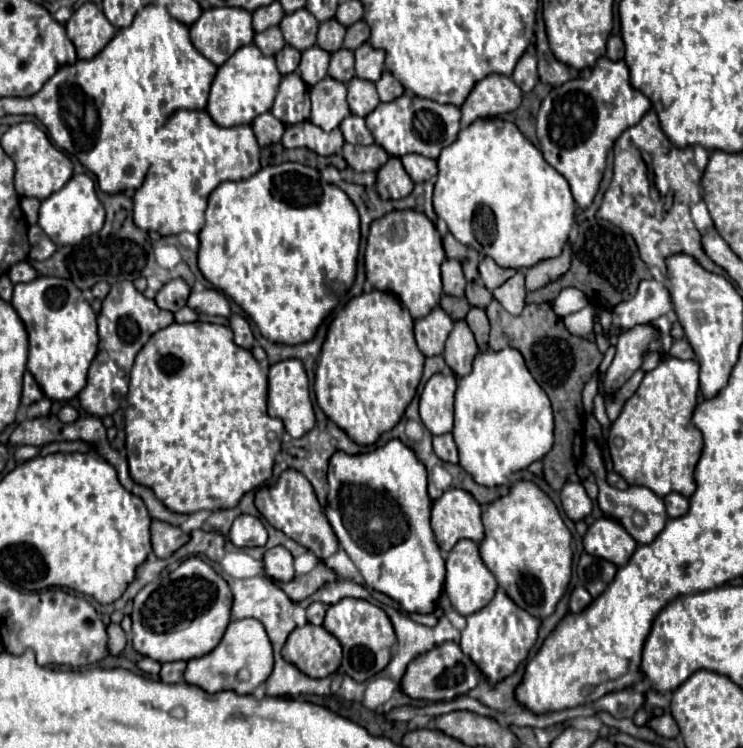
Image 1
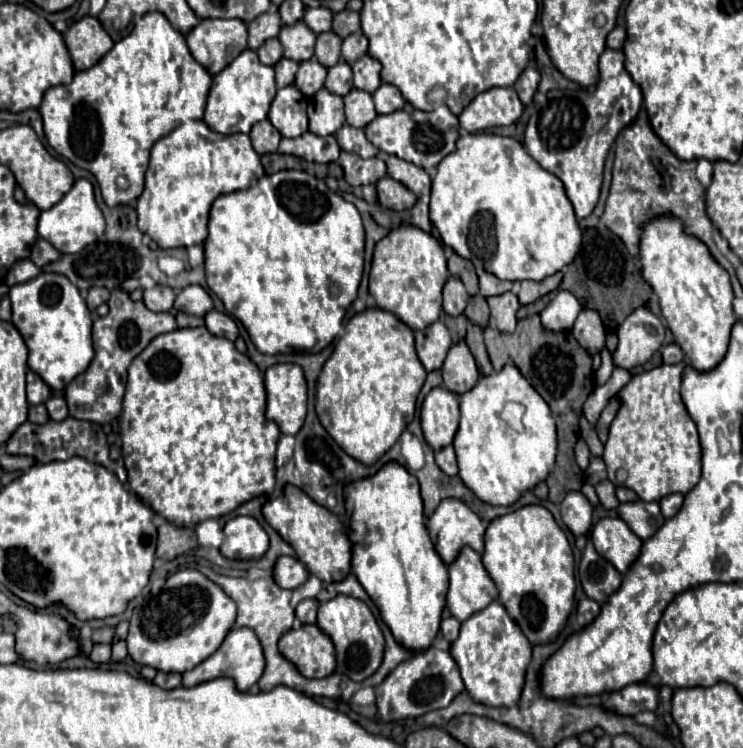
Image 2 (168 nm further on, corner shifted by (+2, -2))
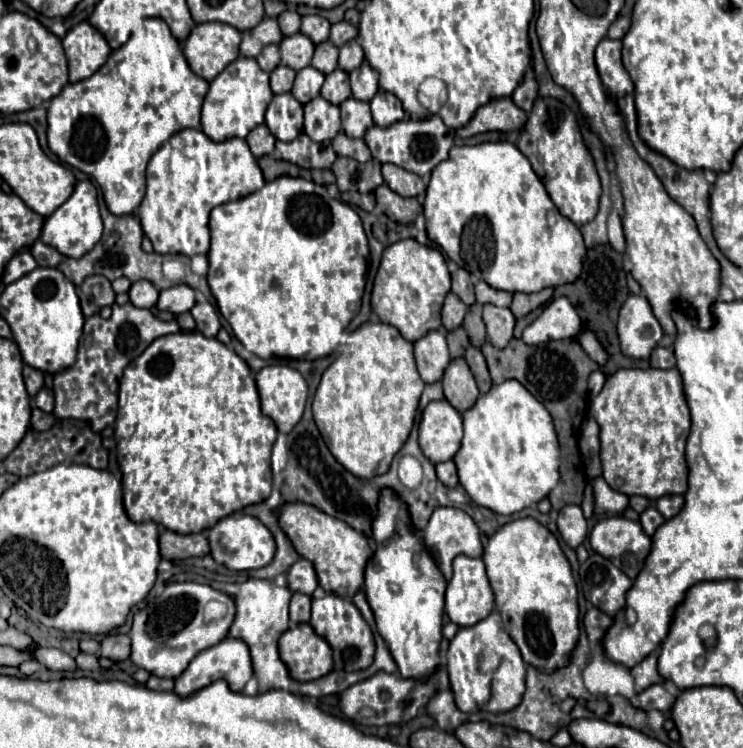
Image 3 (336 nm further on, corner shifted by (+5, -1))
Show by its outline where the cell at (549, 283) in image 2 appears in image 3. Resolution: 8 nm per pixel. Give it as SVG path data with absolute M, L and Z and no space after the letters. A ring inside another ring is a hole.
M542 289L540 293L532 293L532 295L524 295L524 293L514 293L514 301L510 305L510 311L514 313L516 319L528 315L530 311L538 309L540 305L544 305L546 301L550 301L552 297L552 289Z

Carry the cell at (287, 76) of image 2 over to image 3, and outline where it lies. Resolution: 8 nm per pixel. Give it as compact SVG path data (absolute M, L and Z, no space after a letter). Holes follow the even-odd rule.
M278 65L272 73L270 73L270 87L272 91L278 95L278 93L288 93L294 85L294 77L296 77L296 71L294 69L288 69L284 65Z

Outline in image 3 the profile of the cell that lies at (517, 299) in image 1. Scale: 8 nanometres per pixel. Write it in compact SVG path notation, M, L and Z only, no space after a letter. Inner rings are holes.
M484 305L484 325L486 325L486 333L490 343L496 349L504 349L508 345L508 341L512 339L512 331L514 331L514 315L510 309L500 309L496 305Z

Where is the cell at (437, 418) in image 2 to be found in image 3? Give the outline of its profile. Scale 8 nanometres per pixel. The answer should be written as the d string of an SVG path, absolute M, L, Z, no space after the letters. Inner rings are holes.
M432 401L420 421L420 449L432 465L454 459L462 441L462 415L448 401Z

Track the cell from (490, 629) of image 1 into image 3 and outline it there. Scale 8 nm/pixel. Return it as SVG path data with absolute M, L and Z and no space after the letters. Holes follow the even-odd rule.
M492 611L486 619L472 627L462 627L450 641L446 659L450 689L454 693L456 707L462 713L504 713L520 703L520 697L524 695L526 665L520 657L520 651L516 649L516 643L504 631L498 611Z

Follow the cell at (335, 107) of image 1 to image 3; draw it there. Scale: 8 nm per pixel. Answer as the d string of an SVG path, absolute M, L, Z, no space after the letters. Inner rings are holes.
M322 97L304 105L304 133L312 141L330 141L340 131L340 109Z

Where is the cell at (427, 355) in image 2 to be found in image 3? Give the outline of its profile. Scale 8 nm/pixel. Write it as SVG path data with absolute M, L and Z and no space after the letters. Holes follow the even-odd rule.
M444 329L430 331L426 337L416 341L414 355L416 355L418 373L424 379L424 383L438 383L444 375L444 369L450 363Z

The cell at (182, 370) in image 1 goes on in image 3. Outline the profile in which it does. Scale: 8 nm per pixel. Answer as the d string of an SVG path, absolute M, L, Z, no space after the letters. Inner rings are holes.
M188 331L188 333L174 333L158 337L154 343L148 345L148 349L136 357L124 371L124 377L120 379L120 395L118 395L118 417L116 417L116 451L118 451L118 465L122 471L122 489L124 489L124 509L128 517L134 523L146 523L154 521L158 525L164 525L170 531L176 533L202 533L204 529L210 529L220 519L228 517L234 511L240 511L248 505L262 503L268 499L272 489L272 471L270 471L270 451L276 441L276 425L270 417L266 417L260 411L260 399L254 379L250 377L250 367L244 359L240 359L232 349L228 349L224 343L220 343L216 337L204 337L200 331Z

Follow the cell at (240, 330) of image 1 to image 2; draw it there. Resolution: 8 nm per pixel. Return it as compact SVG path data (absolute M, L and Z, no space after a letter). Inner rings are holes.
M211 310L205 316L205 326L211 330L211 334L223 336L231 342L235 342L237 336L239 336L239 328L237 328L235 320L229 314L223 314L223 312L217 312L217 310Z

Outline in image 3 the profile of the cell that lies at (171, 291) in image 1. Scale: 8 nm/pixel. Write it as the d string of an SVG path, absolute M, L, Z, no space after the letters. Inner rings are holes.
M136 281L132 283L130 291L128 291L130 303L142 309L152 309L156 305L156 297L158 297L158 289L150 283L150 281Z

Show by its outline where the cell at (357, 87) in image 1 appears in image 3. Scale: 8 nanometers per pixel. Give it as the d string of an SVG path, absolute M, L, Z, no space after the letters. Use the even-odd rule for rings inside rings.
M350 97L340 105L342 111L342 129L348 137L362 137L372 125L372 115L370 115L370 105L364 101L356 101Z

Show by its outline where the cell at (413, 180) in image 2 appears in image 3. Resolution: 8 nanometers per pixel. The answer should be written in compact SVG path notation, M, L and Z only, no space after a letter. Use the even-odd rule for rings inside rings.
M392 163L382 165L382 175L384 183L402 197L418 197L426 191L426 183L422 177L416 177L414 173L408 173L406 169L400 169Z

